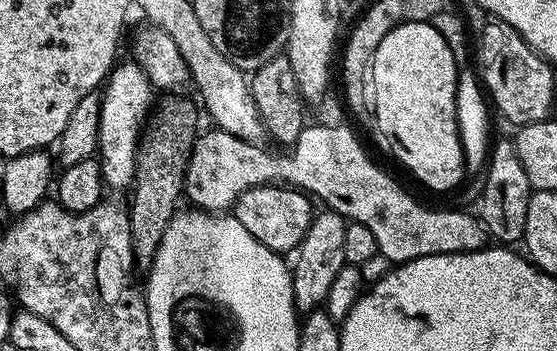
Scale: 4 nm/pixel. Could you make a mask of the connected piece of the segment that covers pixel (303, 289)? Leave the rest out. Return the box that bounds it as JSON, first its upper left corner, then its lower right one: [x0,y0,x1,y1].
[291,209,348,313]

